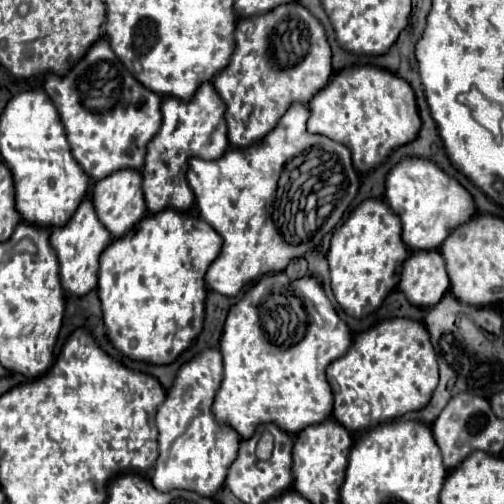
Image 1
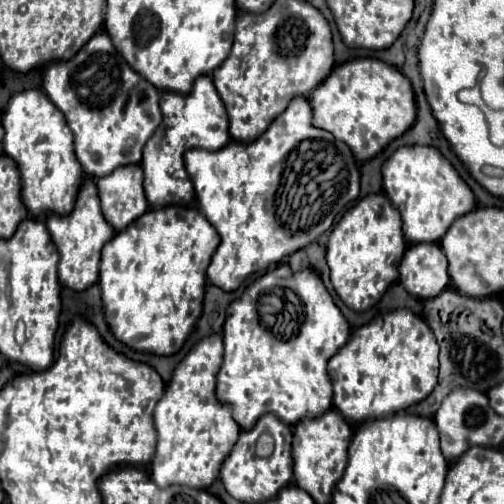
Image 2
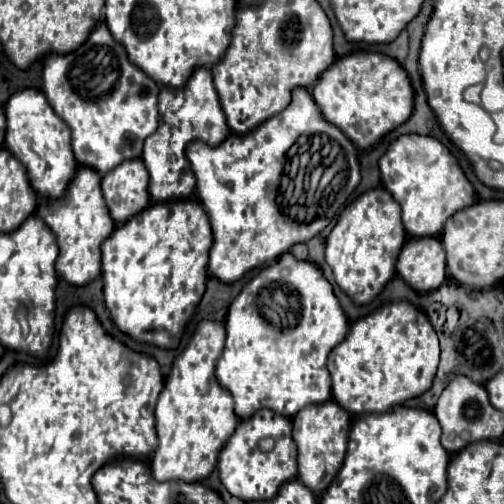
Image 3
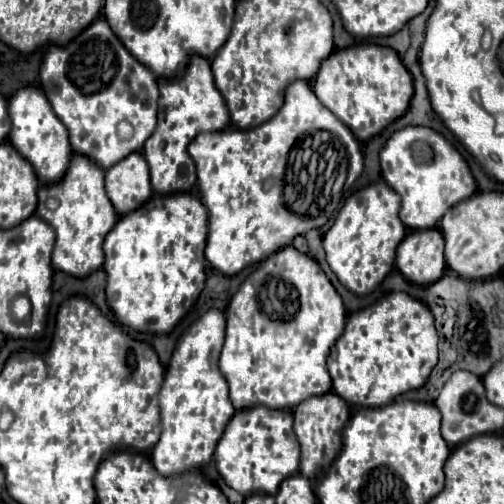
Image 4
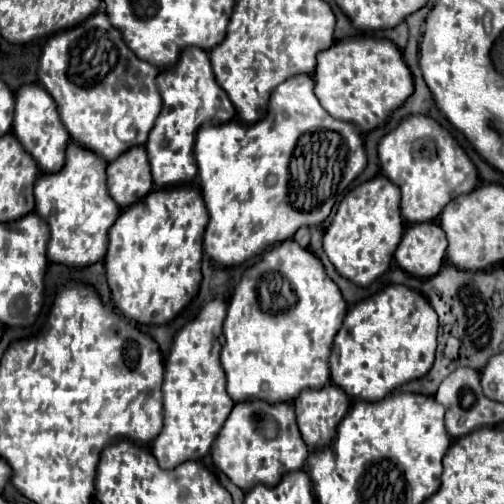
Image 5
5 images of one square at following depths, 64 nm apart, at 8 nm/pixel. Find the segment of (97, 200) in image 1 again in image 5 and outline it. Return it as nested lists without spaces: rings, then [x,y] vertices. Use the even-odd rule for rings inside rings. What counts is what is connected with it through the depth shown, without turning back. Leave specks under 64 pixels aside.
[[[132,146],[122,152],[108,164],[106,172],[110,196],[120,208],[142,200],[154,188],[144,146]]]

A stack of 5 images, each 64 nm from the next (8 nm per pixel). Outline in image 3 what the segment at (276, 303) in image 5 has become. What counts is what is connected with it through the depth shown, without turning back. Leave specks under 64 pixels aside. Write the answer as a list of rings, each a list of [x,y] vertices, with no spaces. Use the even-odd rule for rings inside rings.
[[[286,252],[270,266],[262,268],[242,292],[232,300],[226,314],[226,346],[216,366],[218,382],[230,390],[234,398],[234,412],[238,418],[248,418],[260,408],[270,408],[276,414],[292,418],[308,404],[320,404],[332,398],[330,374],[326,358],[330,350],[344,340],[348,332],[348,318],[334,296],[332,284],[324,278],[322,270],[308,262],[298,260]]]

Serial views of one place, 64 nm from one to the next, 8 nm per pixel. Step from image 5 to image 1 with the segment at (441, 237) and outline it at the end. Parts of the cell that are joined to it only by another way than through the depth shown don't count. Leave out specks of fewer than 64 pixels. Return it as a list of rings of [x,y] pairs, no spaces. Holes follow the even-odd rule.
[[[438,250],[412,252],[404,262],[398,286],[414,306],[428,308],[440,302],[450,286],[442,254]]]

